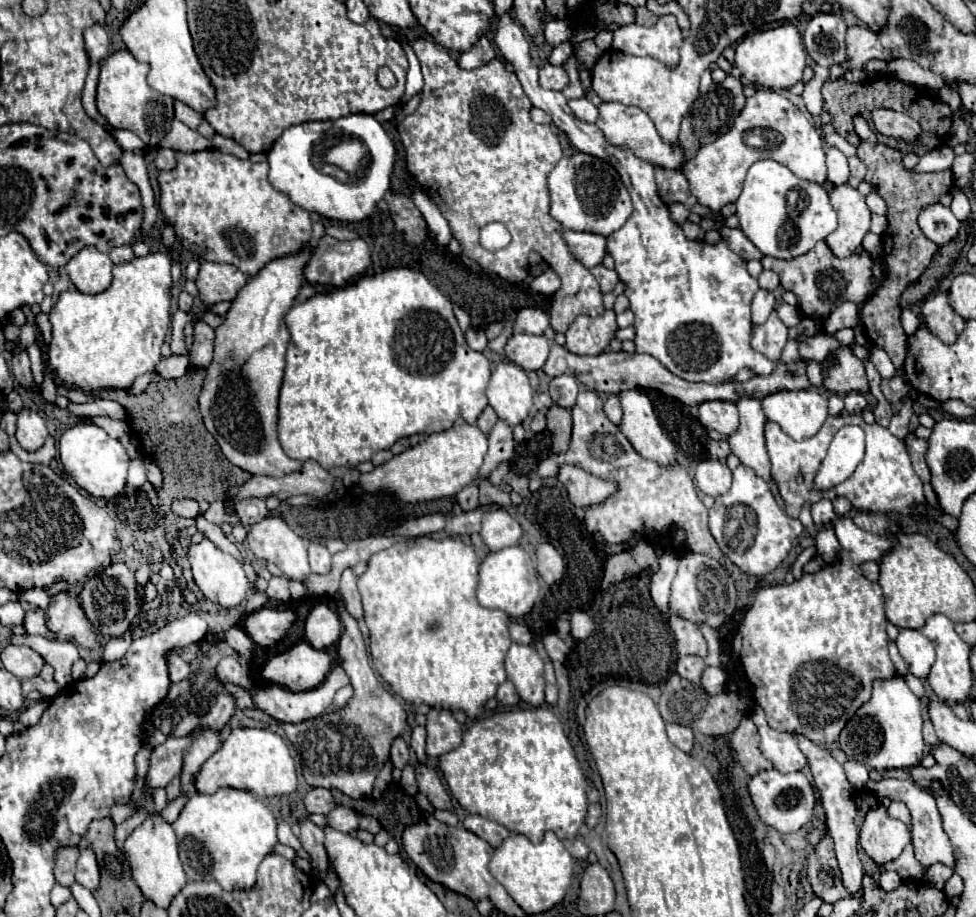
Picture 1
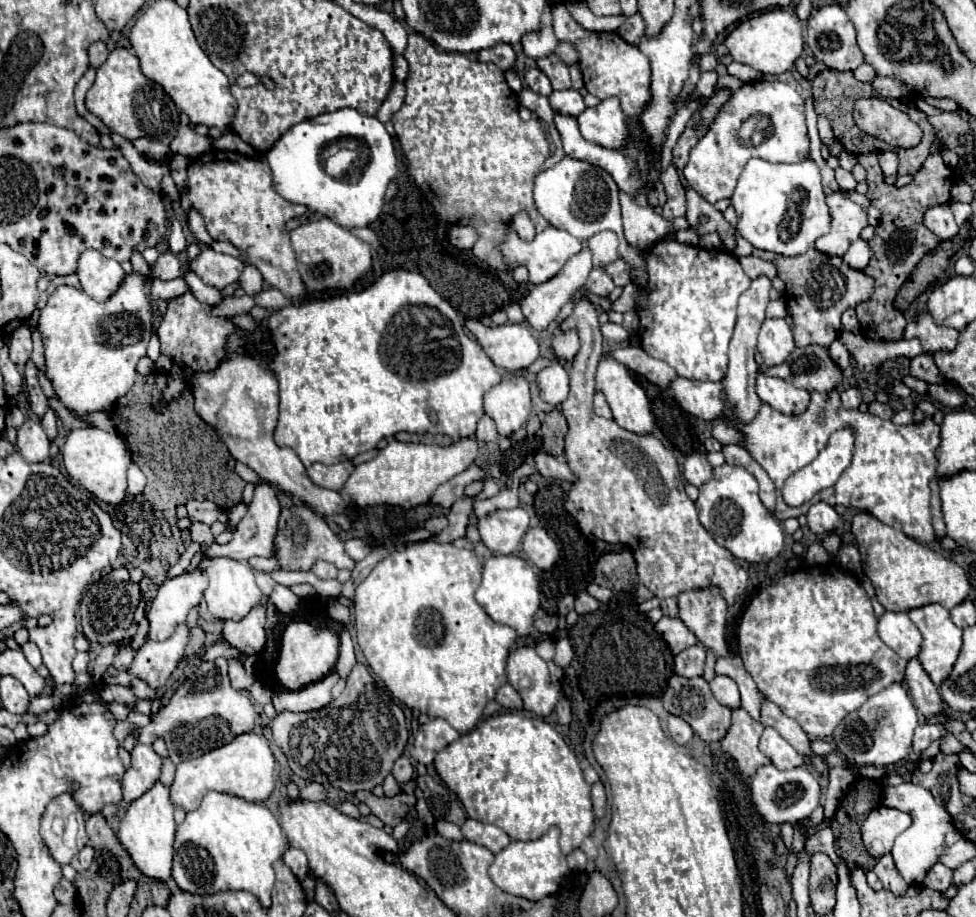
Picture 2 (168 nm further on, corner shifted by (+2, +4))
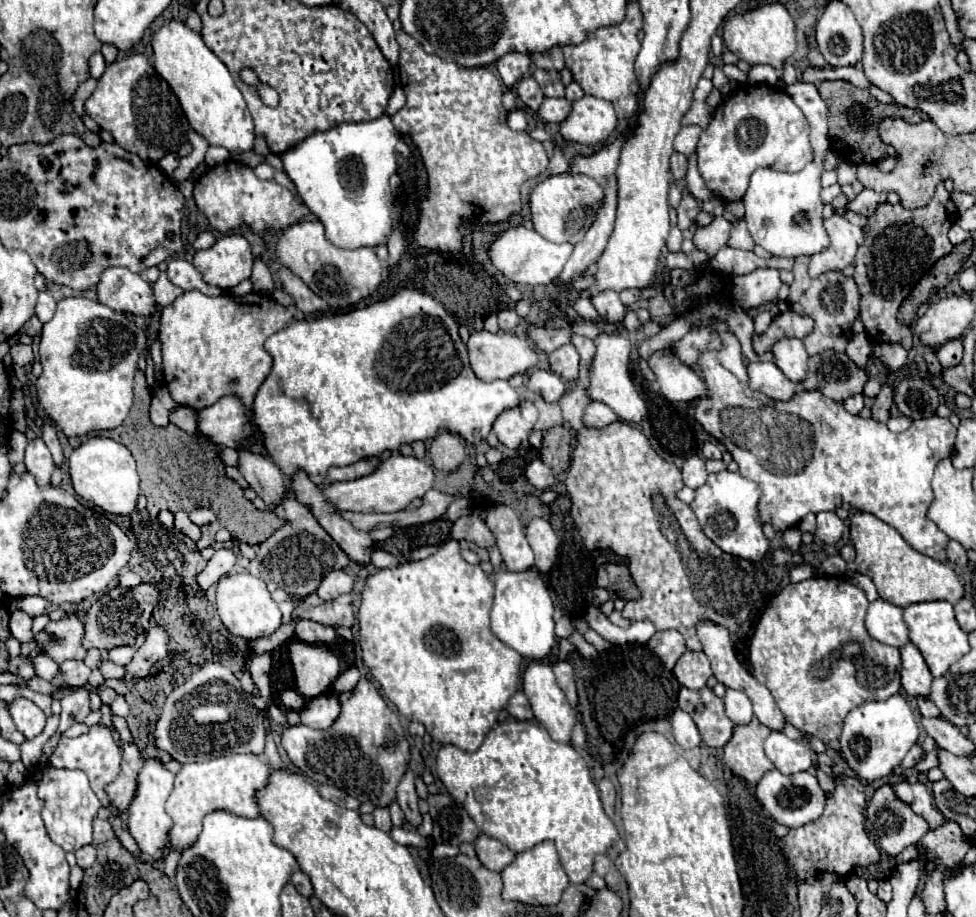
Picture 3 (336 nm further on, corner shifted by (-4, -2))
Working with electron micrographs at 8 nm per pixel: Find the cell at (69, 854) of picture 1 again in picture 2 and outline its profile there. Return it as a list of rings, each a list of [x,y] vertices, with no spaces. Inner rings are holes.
[[[69,794],[49,802],[47,812],[41,822],[41,836],[53,856],[61,866],[69,864],[87,844],[85,838],[85,814],[77,810],[77,804]]]

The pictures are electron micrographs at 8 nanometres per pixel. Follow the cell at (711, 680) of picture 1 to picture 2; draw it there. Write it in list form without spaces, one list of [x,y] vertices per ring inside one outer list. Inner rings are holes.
[[[715,676],[711,682],[711,692],[715,694],[715,698],[729,708],[737,708],[739,706],[739,690],[737,684],[729,678],[729,676]]]

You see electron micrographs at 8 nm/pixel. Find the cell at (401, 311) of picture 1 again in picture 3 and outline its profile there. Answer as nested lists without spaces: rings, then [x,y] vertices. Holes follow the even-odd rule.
[[[405,288],[383,302],[377,302],[377,304],[371,304],[367,308],[359,308],[359,310],[353,310],[347,314],[321,316],[321,318],[313,318],[313,320],[293,320],[285,330],[279,330],[273,336],[269,336],[265,340],[265,348],[273,356],[273,370],[255,394],[253,424],[257,426],[257,430],[263,436],[263,446],[267,450],[269,458],[281,468],[281,472],[287,478],[293,478],[297,470],[303,470],[317,486],[323,486],[323,480],[331,466],[349,466],[357,460],[379,456],[385,450],[397,450],[401,444],[411,444],[415,440],[431,440],[439,432],[445,432],[445,430],[451,434],[459,434],[469,444],[479,444],[487,438],[493,422],[497,420],[497,416],[501,412],[505,412],[509,408],[517,408],[521,404],[519,392],[507,380],[493,380],[491,384],[485,384],[471,372],[471,366],[467,360],[467,346],[461,342],[461,338],[457,334],[457,322],[439,302],[435,302],[431,296],[427,296],[425,292],[419,292],[419,290]]]

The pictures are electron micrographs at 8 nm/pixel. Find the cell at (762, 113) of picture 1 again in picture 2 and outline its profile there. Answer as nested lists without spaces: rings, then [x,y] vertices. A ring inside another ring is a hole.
[[[755,80],[755,82],[743,84],[733,94],[733,98],[729,98],[729,102],[723,106],[721,114],[715,118],[709,132],[691,150],[683,176],[687,180],[687,186],[697,190],[709,204],[715,204],[721,198],[733,196],[735,182],[739,174],[743,172],[743,166],[747,164],[747,160],[753,156],[769,160],[769,162],[791,162],[791,164],[809,160],[811,152],[809,152],[809,136],[807,136],[807,124],[805,124],[805,104],[795,88],[777,80],[773,82]]]

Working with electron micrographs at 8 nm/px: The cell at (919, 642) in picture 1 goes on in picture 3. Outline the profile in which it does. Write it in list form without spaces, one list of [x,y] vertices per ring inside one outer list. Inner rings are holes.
[[[877,598],[869,604],[865,616],[865,628],[871,638],[889,644],[889,646],[903,646],[909,642],[907,624],[903,624],[903,608]]]

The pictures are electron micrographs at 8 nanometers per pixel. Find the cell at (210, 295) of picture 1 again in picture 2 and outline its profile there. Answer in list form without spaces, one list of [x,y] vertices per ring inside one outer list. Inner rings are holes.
[[[211,248],[201,250],[201,254],[189,262],[191,270],[209,286],[215,286],[217,290],[223,290],[225,286],[237,282],[241,276],[245,264],[239,258],[219,254]]]

